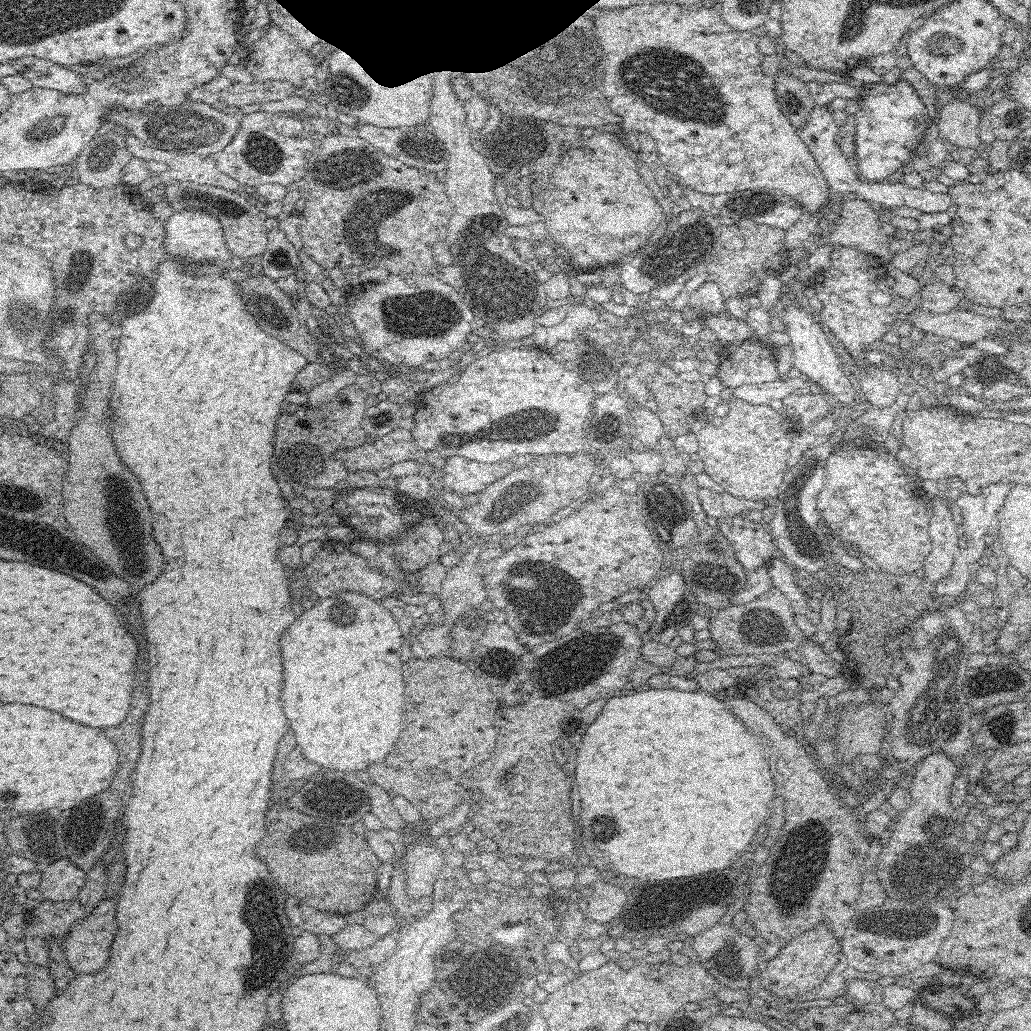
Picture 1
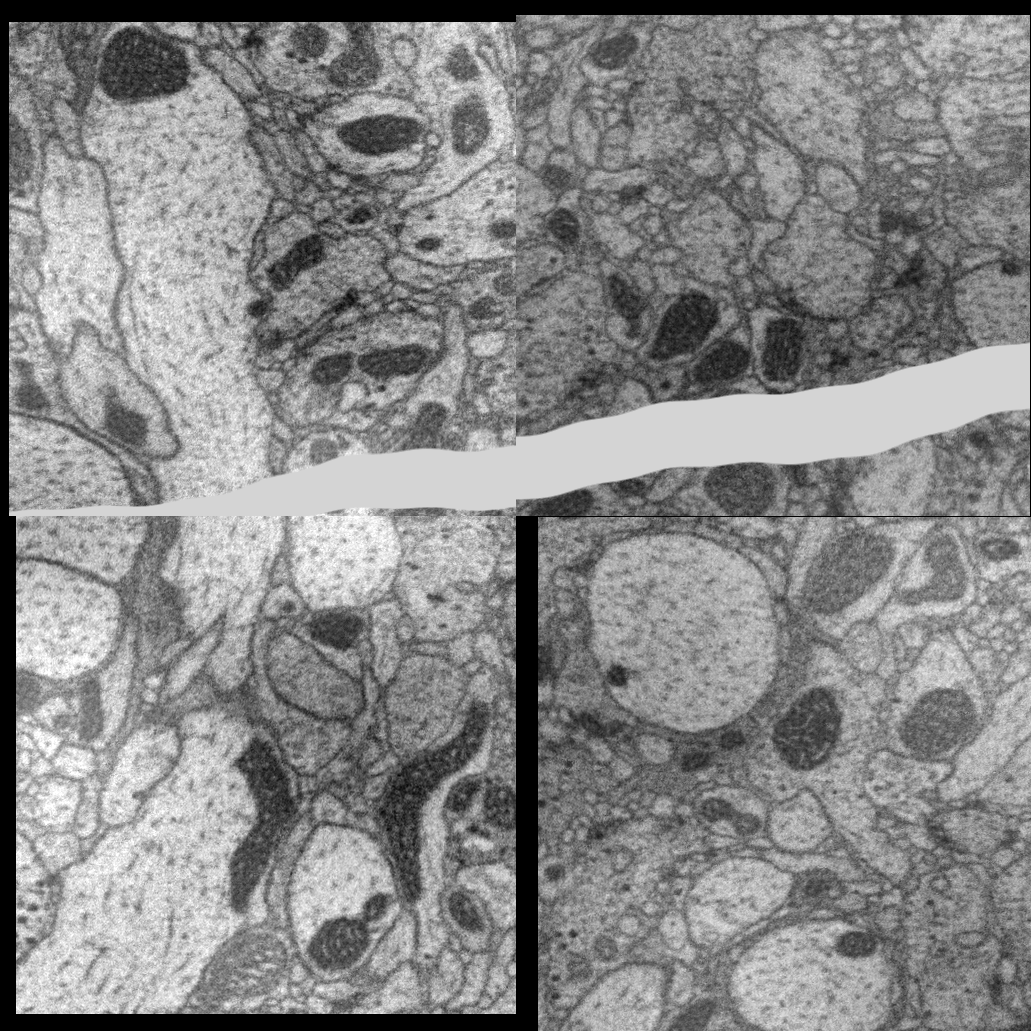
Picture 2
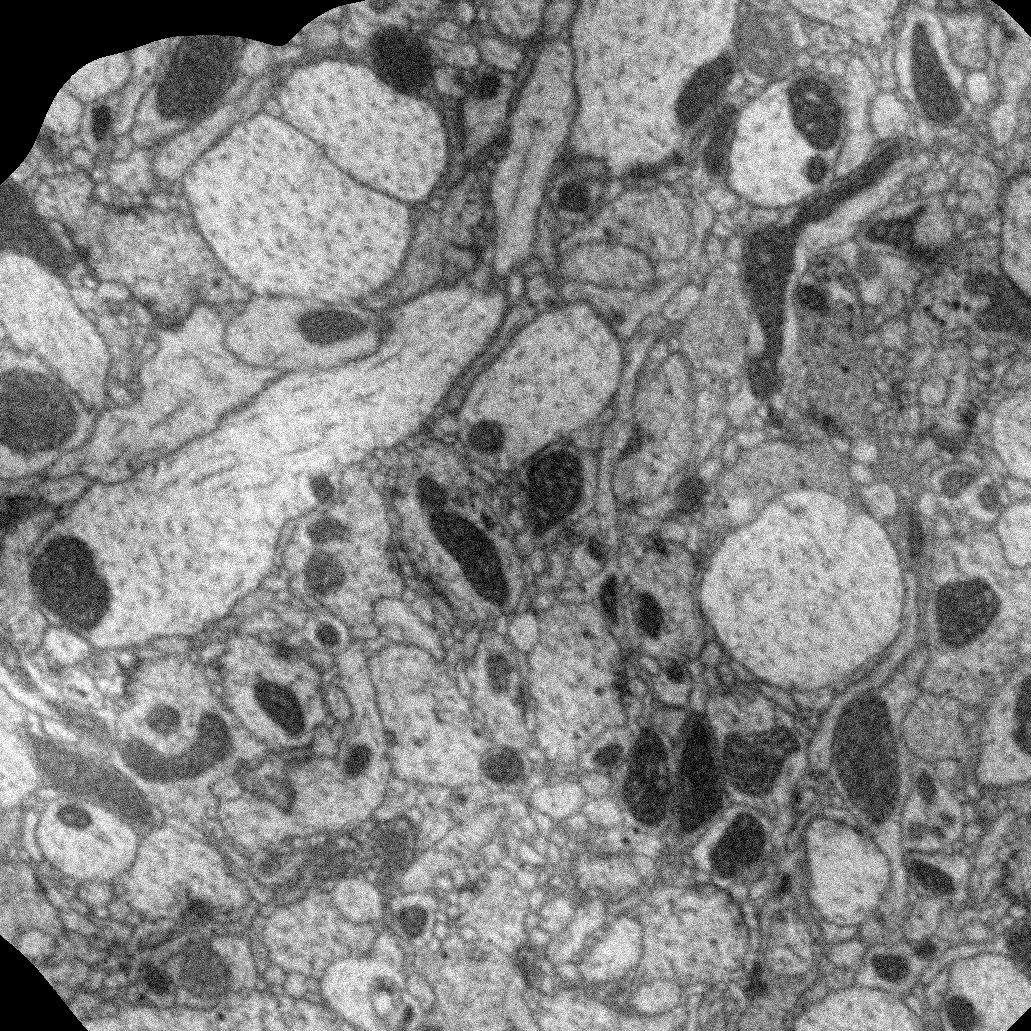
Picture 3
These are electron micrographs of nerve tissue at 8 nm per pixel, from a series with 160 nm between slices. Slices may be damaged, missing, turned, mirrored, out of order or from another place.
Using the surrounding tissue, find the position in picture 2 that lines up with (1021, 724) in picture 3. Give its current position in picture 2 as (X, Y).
(926, 712)

